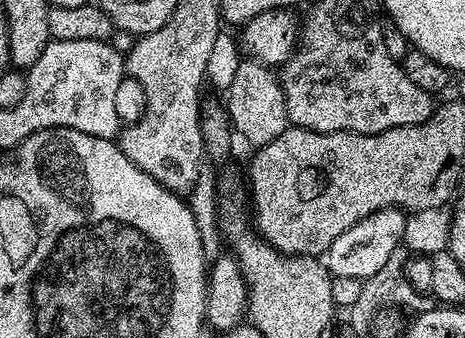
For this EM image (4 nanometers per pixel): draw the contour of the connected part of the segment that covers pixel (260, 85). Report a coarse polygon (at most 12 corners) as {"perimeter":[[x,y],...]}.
{"perimeter":[[242,61],[225,111],[234,131],[258,148],[289,126],[280,79]]}

